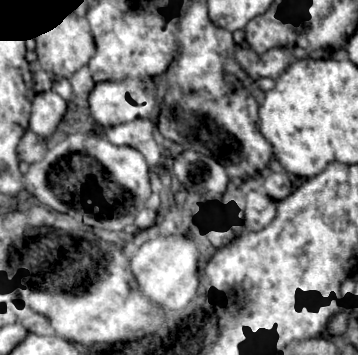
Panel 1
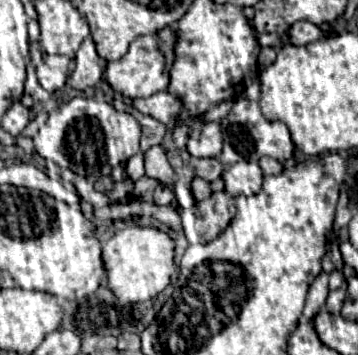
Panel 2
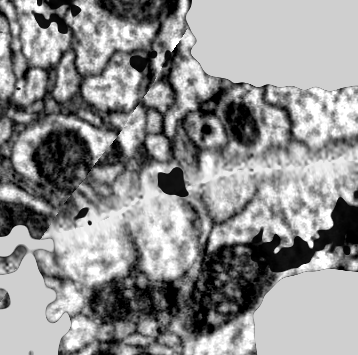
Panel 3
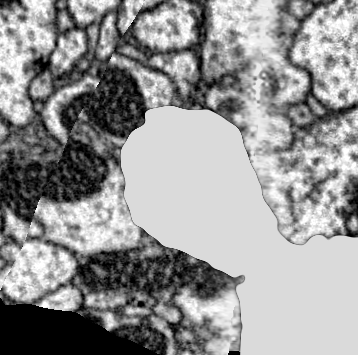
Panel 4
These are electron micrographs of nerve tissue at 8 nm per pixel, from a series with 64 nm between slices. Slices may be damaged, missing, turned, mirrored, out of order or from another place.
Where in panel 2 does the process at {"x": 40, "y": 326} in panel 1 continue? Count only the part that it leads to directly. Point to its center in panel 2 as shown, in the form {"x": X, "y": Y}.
{"x": 0, "y": 280}

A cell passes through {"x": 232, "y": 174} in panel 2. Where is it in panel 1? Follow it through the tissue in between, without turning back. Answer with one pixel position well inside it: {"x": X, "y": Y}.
{"x": 260, "y": 210}

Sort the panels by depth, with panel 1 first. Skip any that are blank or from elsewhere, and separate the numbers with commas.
1, 4, 3, 2

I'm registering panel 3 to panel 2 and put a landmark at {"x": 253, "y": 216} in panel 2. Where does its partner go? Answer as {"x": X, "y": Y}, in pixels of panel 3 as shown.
{"x": 273, "y": 199}

